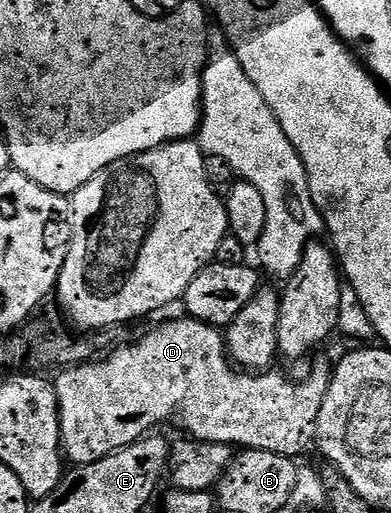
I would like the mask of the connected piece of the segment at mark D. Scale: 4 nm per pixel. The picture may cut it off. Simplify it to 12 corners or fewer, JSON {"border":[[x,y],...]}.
{"border":[[189,315],[61,370],[87,465],[178,417],[195,441],[295,459],[331,362],[243,371]]}

